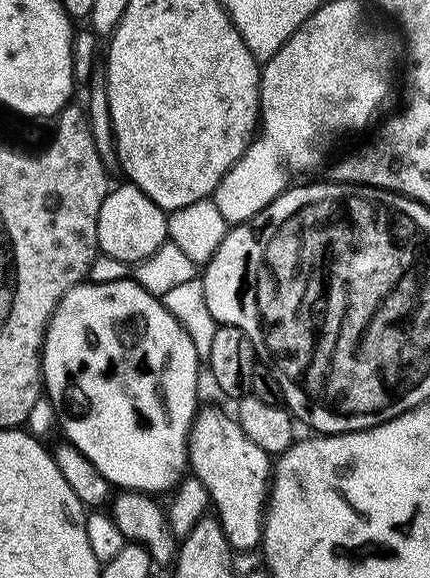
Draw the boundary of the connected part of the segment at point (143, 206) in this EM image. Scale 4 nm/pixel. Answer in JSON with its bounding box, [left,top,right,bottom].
[98,182,168,266]

